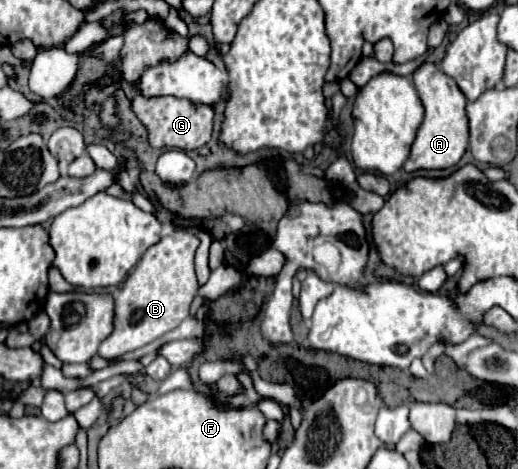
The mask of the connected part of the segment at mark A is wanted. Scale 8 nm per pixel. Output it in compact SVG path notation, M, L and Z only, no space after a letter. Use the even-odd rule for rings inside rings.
M425 62L425 64L417 66L415 72L411 74L411 78L413 78L413 84L425 106L425 118L417 130L415 142L411 146L411 154L403 168L407 172L421 170L421 168L423 170L449 168L449 166L457 164L459 158L463 156L463 152L467 150L467 142L469 142L469 126L467 126L467 116L465 116L467 100L465 100L463 92L459 90L457 82L453 82L453 78L449 78L433 62Z

